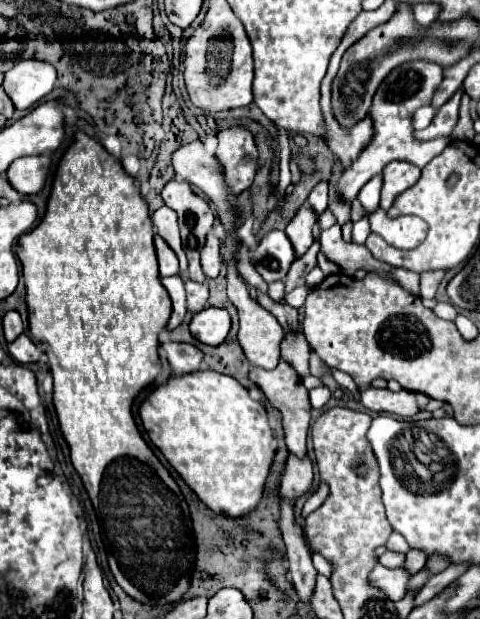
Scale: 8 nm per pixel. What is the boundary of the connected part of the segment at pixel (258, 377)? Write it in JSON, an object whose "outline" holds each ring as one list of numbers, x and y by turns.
{"outline":[[281,360,275,370,251,368,249,378,263,390,263,394,271,402,271,406,275,406,281,412,283,434,285,434,285,444,287,444,289,452,293,452,295,456,305,456,305,452,307,452,305,438,307,438,307,428,309,428,309,418,311,418,311,404,309,404,309,396,307,396,307,388,301,384,301,378,297,376,297,372,293,368,289,368,289,364,285,360]]}

